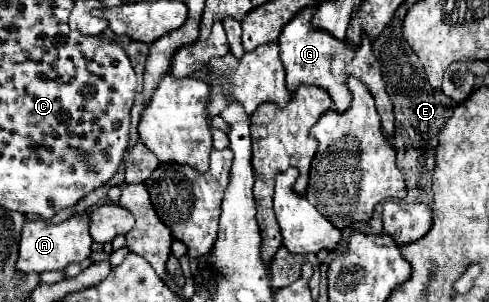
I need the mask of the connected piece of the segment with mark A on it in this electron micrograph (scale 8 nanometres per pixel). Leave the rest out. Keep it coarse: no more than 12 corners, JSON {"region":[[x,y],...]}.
{"region":[[86,214],[28,220],[16,268],[64,270],[90,256]]}

